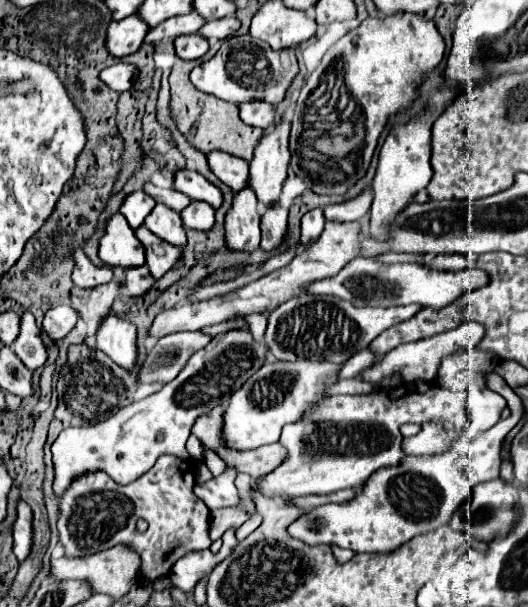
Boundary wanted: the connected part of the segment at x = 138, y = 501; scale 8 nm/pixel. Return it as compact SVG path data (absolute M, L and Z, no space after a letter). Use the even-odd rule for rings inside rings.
M160 456L146 474L126 486L118 486L108 474L102 472L80 476L60 498L62 516L58 520L58 532L64 554L78 558L124 544L132 546L132 550L140 556L140 566L136 572L138 580L154 582L164 574L168 576L172 566L184 554L210 548L210 510L192 492L196 482L194 474L194 462L180 460L176 456ZM138 518L148 522L148 530L142 534L136 534Z

